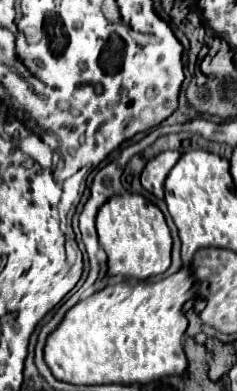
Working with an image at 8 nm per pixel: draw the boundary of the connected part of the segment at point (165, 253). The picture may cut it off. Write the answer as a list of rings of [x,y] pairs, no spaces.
[[[126,192],[112,196],[108,202],[104,202],[96,218],[96,230],[100,246],[108,254],[108,266],[112,276],[120,274],[126,278],[146,280],[168,270],[172,252],[172,236],[168,224],[160,208],[146,200],[142,194]]]

